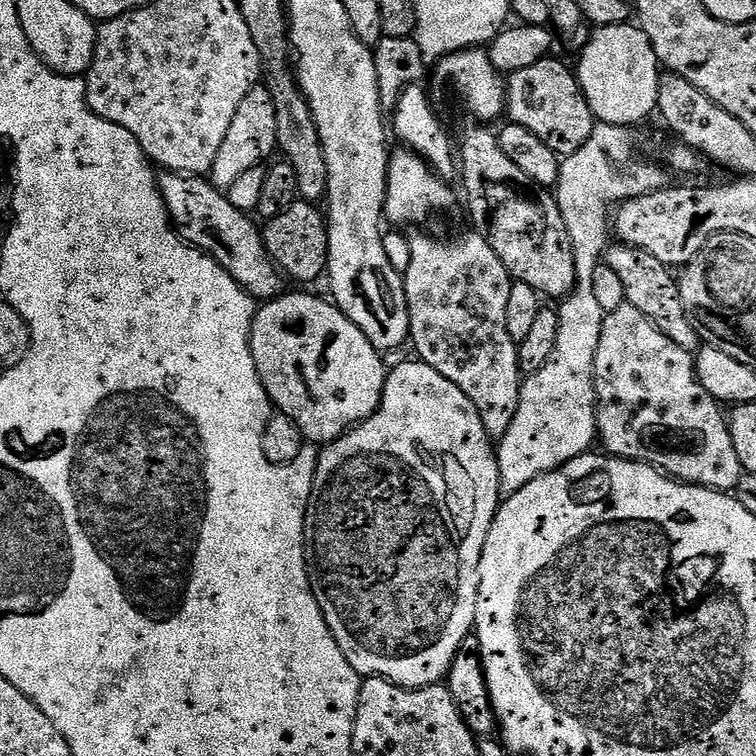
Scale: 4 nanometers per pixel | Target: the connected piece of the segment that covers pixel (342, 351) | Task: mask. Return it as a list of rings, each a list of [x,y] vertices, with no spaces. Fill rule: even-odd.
[[[290,292],[277,296],[275,300],[261,303],[256,309],[256,316],[252,320],[250,346],[254,354],[254,362],[258,366],[258,378],[266,390],[266,394],[272,399],[275,411],[279,415],[293,420],[298,426],[300,433],[304,435],[305,441],[311,442],[316,446],[332,444],[343,432],[356,427],[360,421],[370,418],[370,414],[374,414],[378,410],[380,399],[384,393],[386,367],[384,368],[383,362],[380,361],[381,353],[369,342],[366,334],[362,334],[362,330],[358,330],[358,326],[354,326],[354,322],[350,322],[350,318],[346,318],[346,314],[342,314],[331,299],[325,298],[323,300],[322,297],[311,296],[308,292]]]

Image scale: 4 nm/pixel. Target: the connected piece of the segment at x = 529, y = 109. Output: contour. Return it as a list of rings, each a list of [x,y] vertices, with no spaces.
[[[545,58],[511,73],[507,77],[504,90],[504,110],[507,119],[518,126],[526,126],[530,134],[542,138],[550,150],[561,158],[574,155],[586,145],[597,121],[592,115],[588,99],[580,89],[577,73],[572,72],[560,60]]]

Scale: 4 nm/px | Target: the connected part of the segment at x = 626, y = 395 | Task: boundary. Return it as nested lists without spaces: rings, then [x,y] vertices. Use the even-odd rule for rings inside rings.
[[[625,303],[605,315],[602,338],[598,338],[598,354],[594,358],[594,378],[596,430],[607,455],[649,464],[681,484],[700,484],[703,488],[727,493],[735,489],[742,469],[728,429],[725,409],[701,386],[693,353],[670,342],[670,338],[646,318],[646,314]]]

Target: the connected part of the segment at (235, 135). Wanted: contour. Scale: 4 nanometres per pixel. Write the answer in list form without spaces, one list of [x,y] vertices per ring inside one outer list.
[[[254,87],[246,98],[242,98],[238,111],[234,113],[234,122],[230,122],[230,130],[226,130],[226,139],[218,149],[218,158],[214,158],[210,183],[221,190],[234,186],[235,179],[246,174],[246,170],[261,167],[269,159],[267,156],[277,151],[277,138],[278,114],[274,110],[274,98],[268,87]]]

